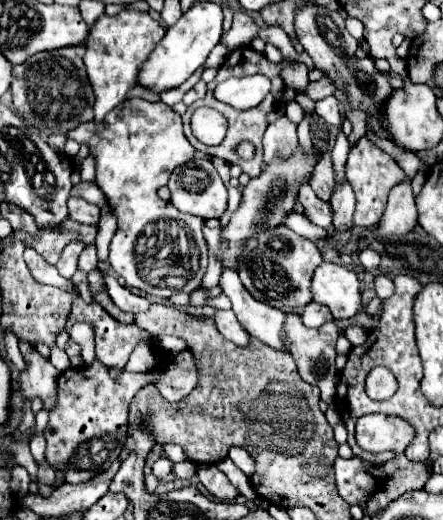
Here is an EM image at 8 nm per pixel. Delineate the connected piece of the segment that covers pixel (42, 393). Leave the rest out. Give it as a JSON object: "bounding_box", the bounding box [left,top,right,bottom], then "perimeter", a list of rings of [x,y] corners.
{"bounding_box":[19,342,59,412],"perimeter":[[[21,342],[19,350],[23,354],[23,360],[27,362],[27,370],[23,370],[19,374],[21,396],[25,400],[39,398],[43,402],[43,408],[47,412],[51,412],[57,406],[57,376],[59,376],[59,372],[31,344]]]}

